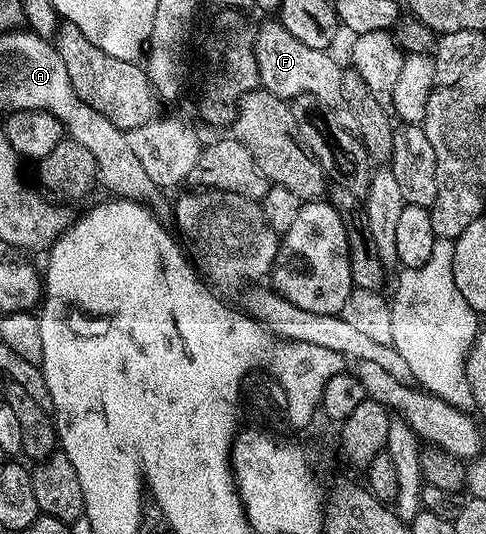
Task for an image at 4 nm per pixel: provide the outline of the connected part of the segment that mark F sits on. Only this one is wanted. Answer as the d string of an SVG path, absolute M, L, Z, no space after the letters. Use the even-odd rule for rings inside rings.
M273 20L256 29L254 52L257 56L258 81L264 91L286 102L295 97L313 96L340 128L356 131L354 114L343 98L342 65L339 66L326 49L304 45L288 33L279 20Z

